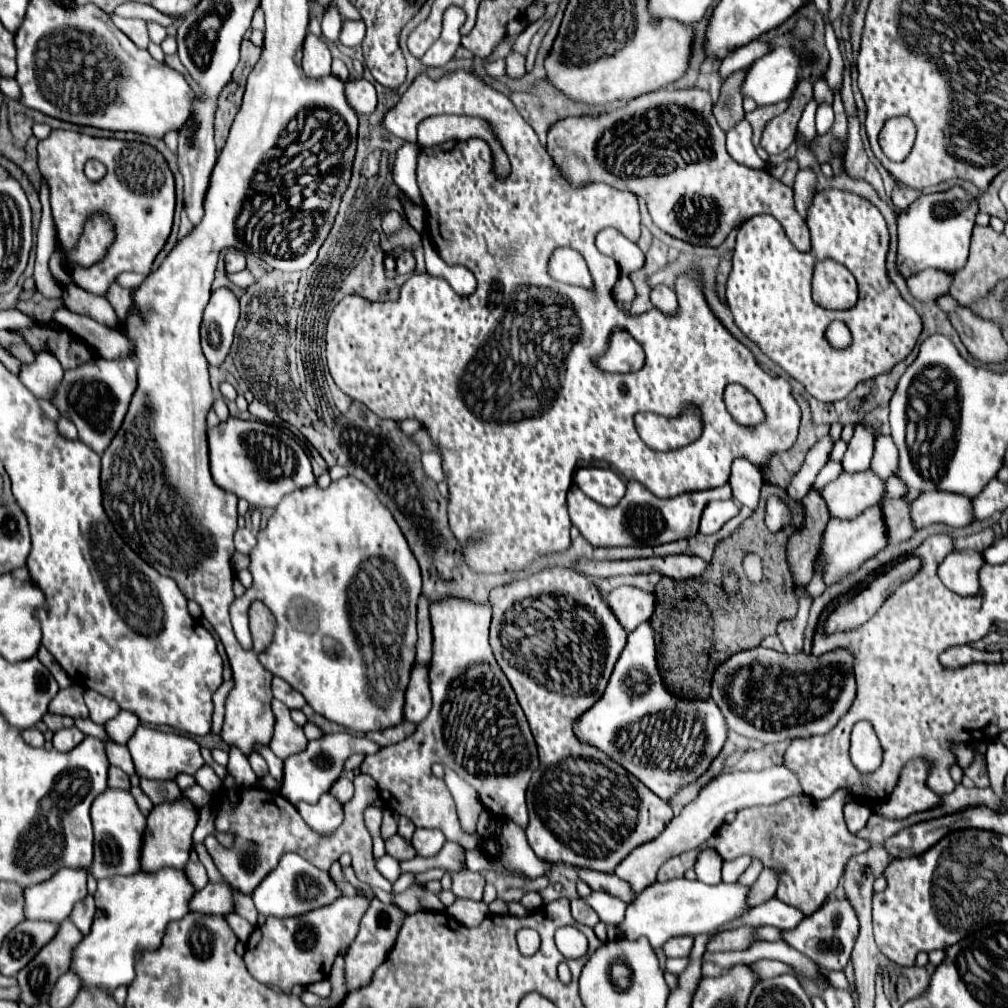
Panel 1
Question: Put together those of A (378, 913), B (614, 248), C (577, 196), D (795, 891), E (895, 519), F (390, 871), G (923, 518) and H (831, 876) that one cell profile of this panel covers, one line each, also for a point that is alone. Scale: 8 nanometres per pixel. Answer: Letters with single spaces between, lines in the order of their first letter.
A
B
C
D H
E
F
G

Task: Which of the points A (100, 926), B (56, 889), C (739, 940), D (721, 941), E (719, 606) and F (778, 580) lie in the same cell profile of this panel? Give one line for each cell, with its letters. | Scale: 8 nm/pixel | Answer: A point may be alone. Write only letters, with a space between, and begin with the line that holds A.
A
B
C D
E F

